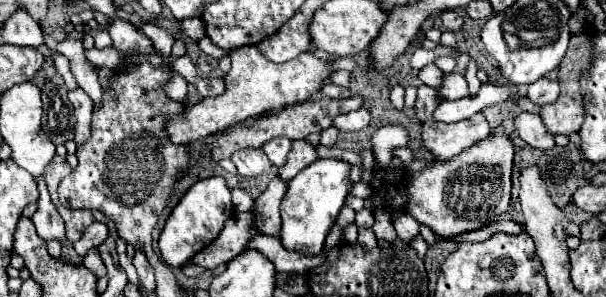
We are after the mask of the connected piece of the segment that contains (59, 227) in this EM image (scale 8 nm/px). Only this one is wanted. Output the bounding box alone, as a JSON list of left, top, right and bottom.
[33,178,67,244]

